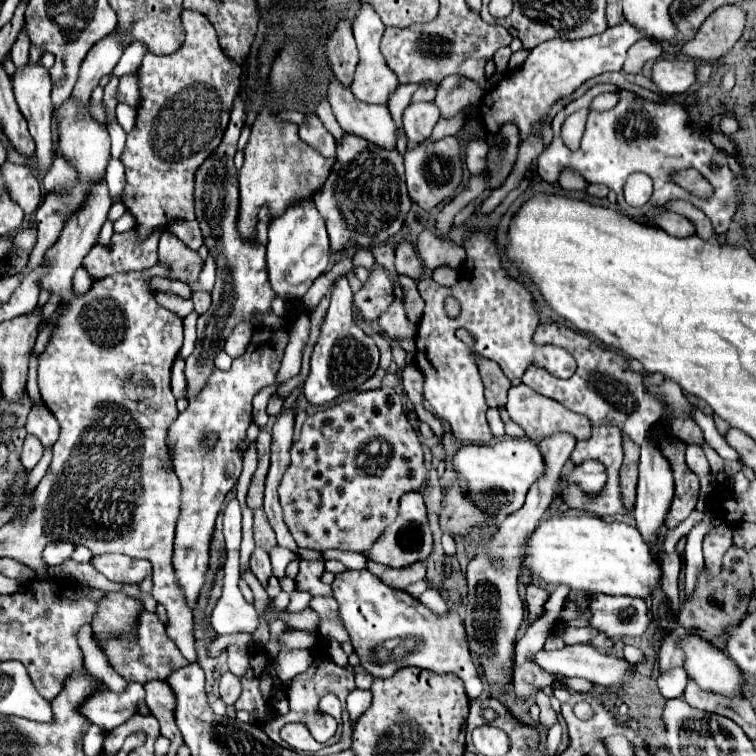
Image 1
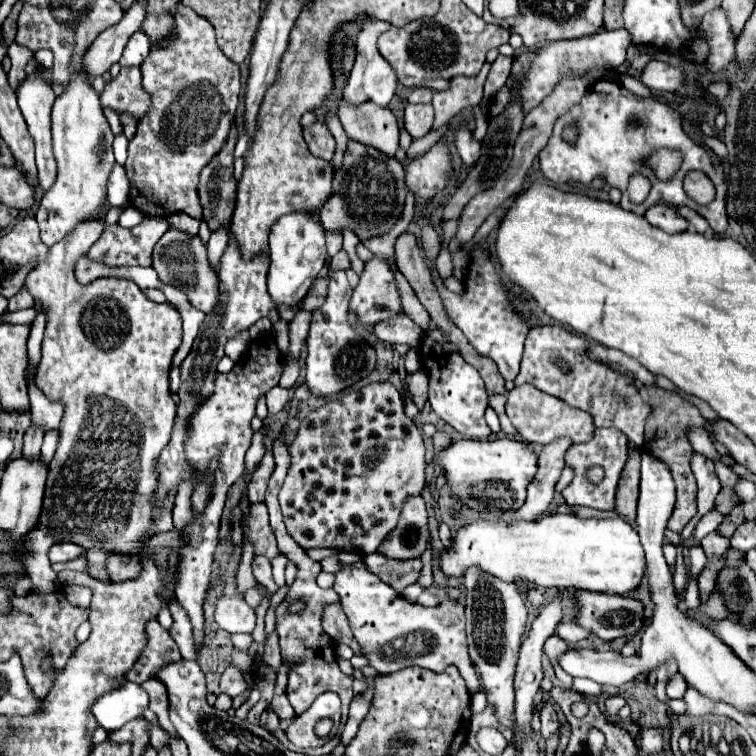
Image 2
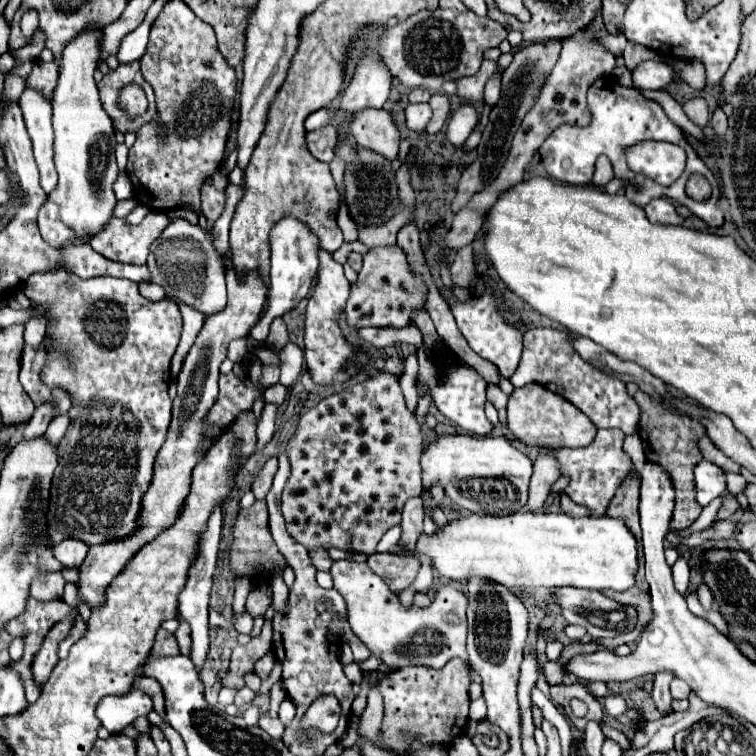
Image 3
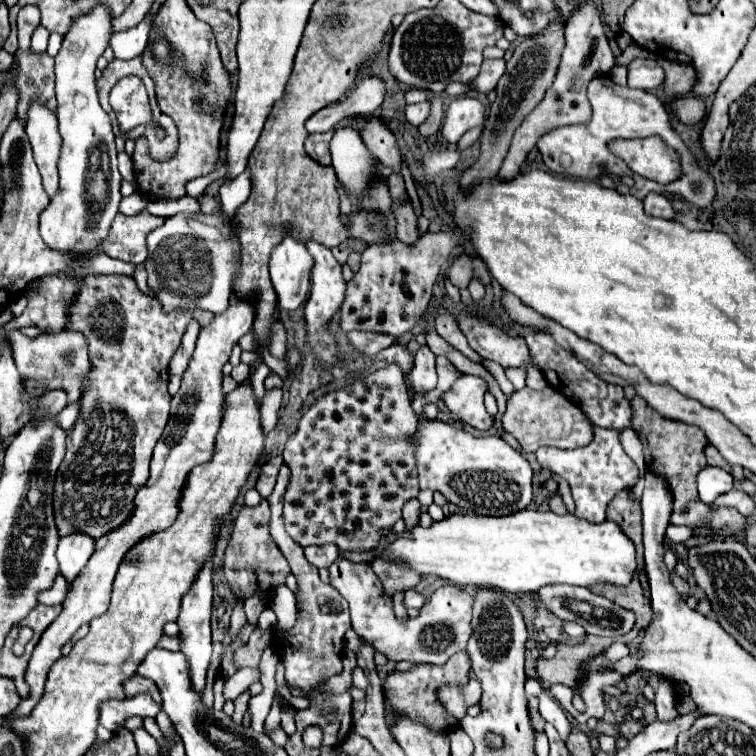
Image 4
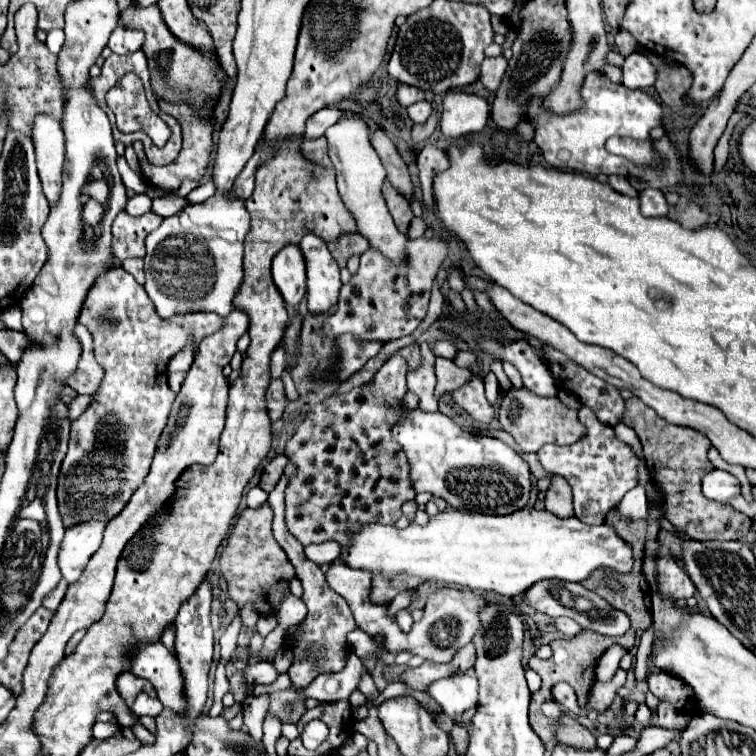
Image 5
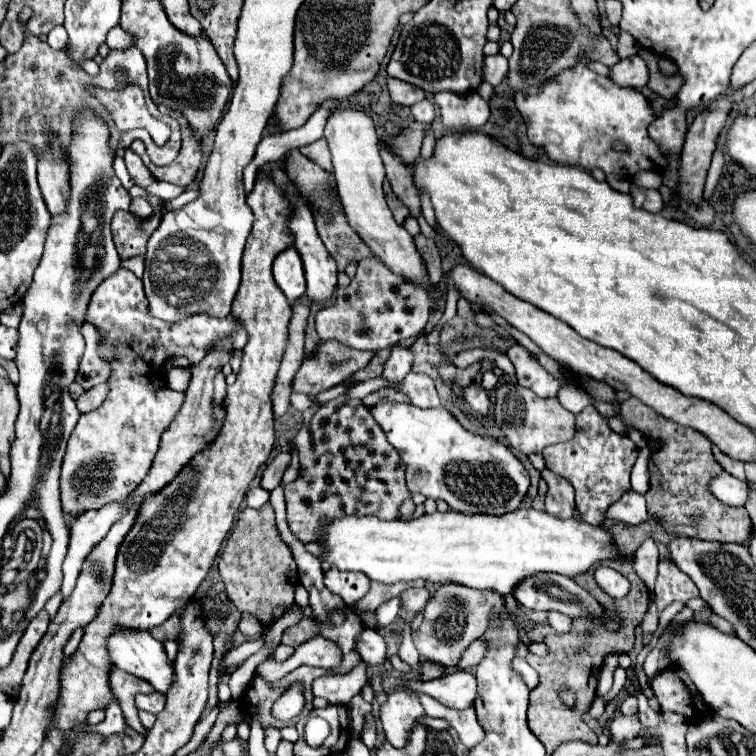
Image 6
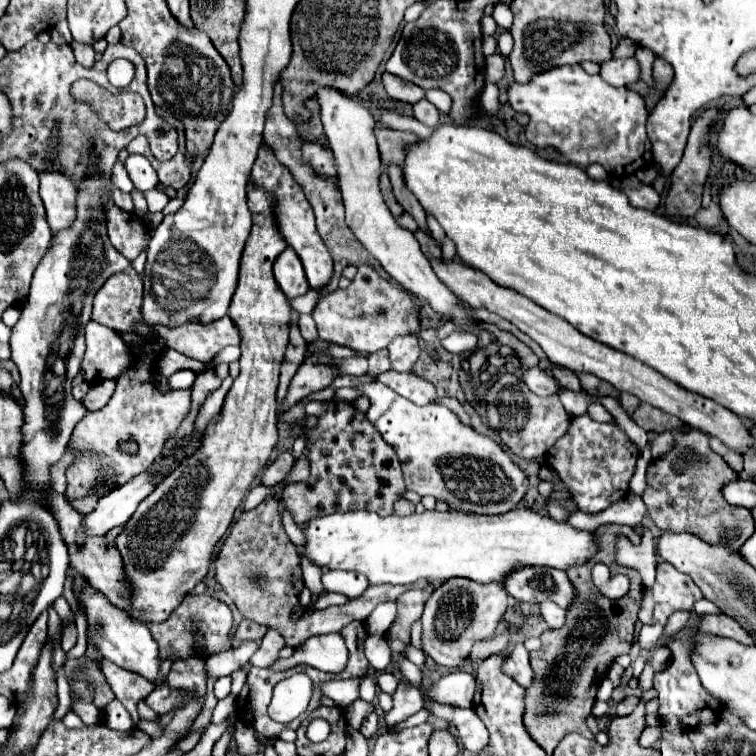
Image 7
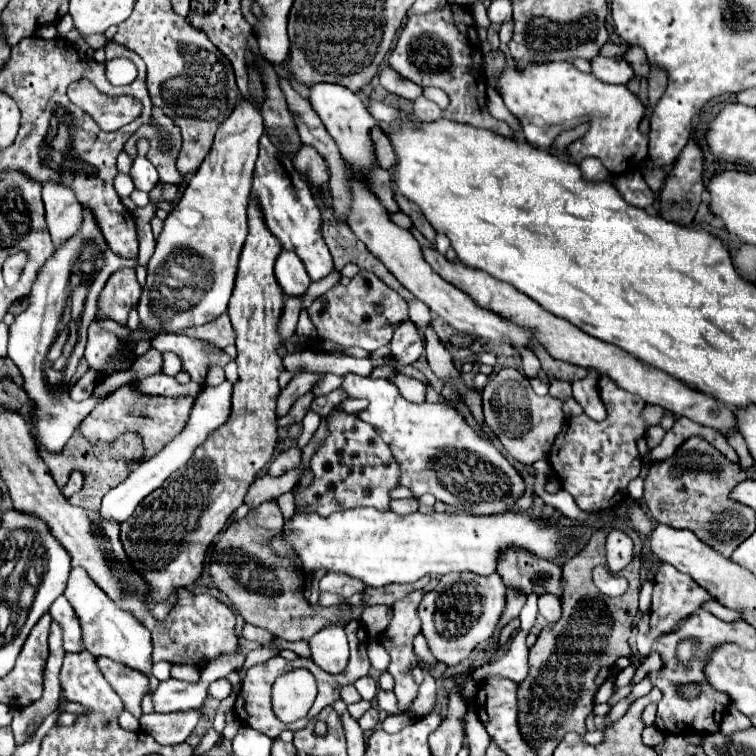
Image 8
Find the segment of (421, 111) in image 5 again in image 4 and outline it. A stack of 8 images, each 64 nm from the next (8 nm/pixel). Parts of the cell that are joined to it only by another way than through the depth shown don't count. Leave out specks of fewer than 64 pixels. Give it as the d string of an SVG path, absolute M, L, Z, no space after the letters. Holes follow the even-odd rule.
M420 102L420 104L408 104L406 106L406 120L414 128L418 128L420 124L424 124L428 116L430 116L430 102Z

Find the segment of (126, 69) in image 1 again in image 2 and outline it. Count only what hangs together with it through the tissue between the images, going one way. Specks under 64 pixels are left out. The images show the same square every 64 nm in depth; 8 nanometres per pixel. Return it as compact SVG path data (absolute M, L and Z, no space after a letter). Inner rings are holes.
M136 32L130 40L128 40L128 44L126 44L126 48L124 48L124 54L122 54L122 58L120 58L120 68L128 68L128 66L140 66L142 62L144 62L144 58L148 56L148 52L150 52L150 40L146 38L146 34L144 32Z

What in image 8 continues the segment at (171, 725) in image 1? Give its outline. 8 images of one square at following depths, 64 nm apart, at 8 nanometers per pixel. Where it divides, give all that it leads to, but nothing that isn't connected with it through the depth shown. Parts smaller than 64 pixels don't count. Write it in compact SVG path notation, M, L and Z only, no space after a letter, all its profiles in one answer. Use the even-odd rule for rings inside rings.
M98 658L98 666L104 678L110 682L110 686L116 690L116 694L124 702L124 708L132 716L140 718L142 716L140 702L150 692L148 676L144 676L142 672L134 672L132 668L126 668L110 658Z

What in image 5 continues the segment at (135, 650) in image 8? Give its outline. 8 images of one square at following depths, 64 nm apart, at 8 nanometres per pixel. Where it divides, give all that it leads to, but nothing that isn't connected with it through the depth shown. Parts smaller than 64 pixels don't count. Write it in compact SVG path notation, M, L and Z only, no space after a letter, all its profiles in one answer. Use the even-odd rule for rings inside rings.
M162 642L144 644L132 656L132 674L146 678L154 684L164 708L172 708L178 716L184 716L184 682L180 662Z

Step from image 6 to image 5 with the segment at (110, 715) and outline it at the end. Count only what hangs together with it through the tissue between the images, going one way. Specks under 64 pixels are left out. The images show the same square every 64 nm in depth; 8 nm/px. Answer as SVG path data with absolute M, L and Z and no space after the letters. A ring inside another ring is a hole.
M116 720L112 724L104 724L104 722L94 724L94 738L110 738L116 732L118 732L118 722Z

